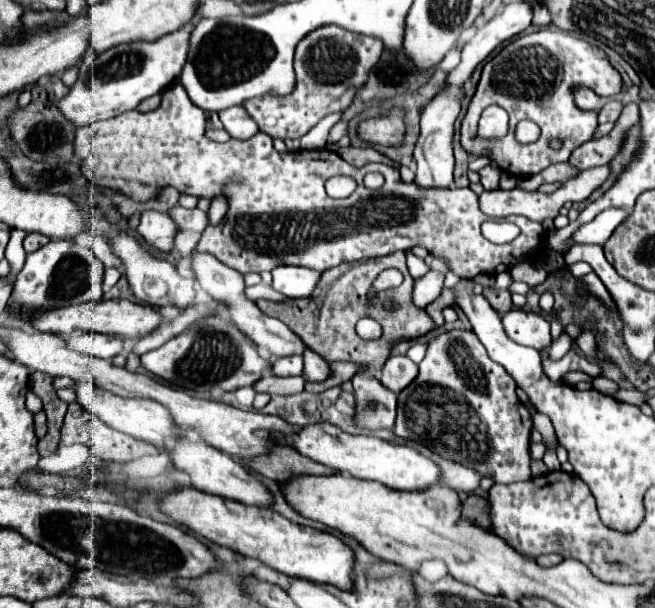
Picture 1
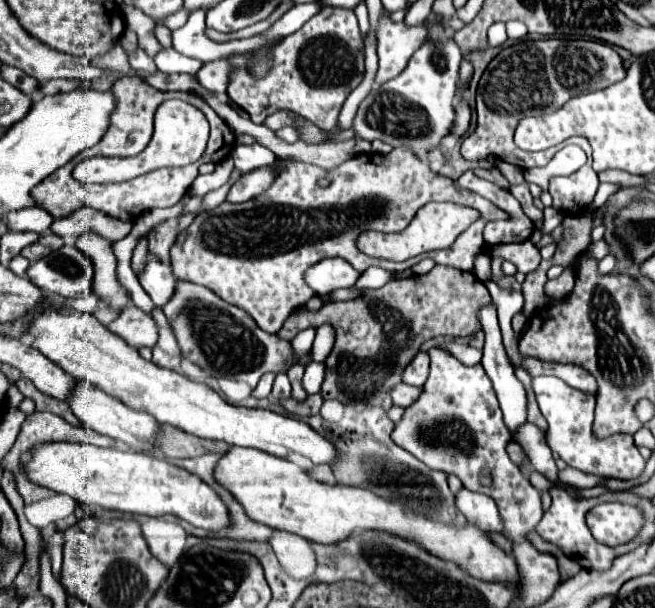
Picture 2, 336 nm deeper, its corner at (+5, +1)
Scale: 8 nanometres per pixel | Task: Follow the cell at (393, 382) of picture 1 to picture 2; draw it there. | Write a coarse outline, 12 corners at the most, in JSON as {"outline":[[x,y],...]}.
{"outline":[[420,353],[404,369],[402,381],[422,387],[430,369],[428,353]]}

